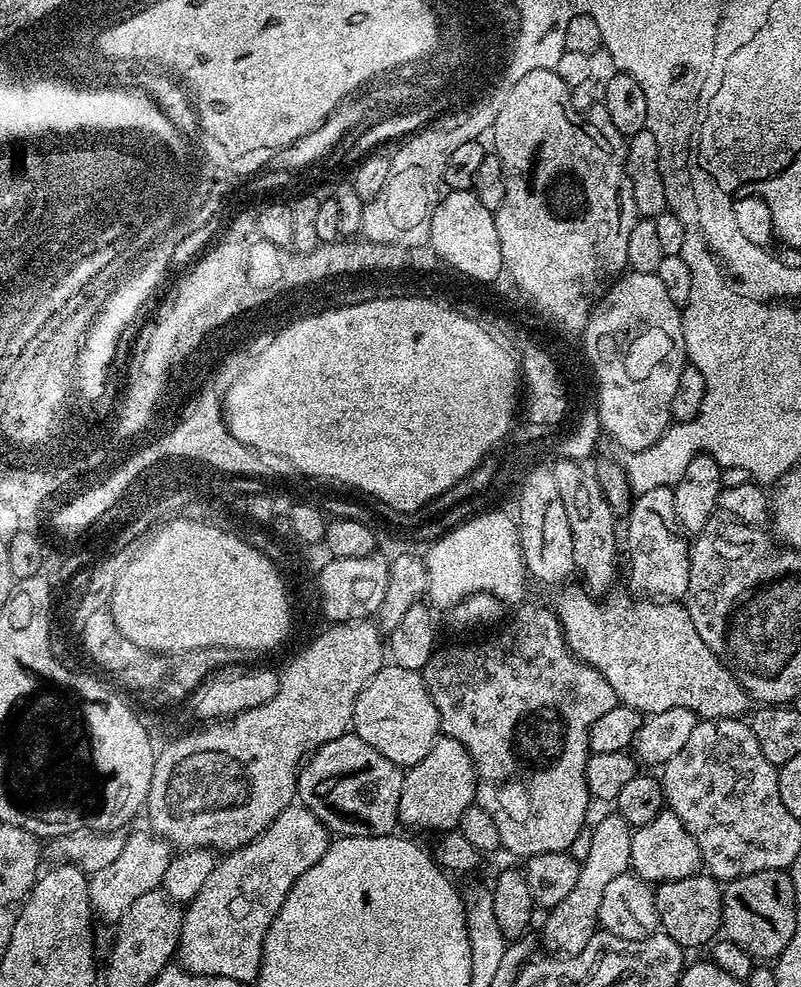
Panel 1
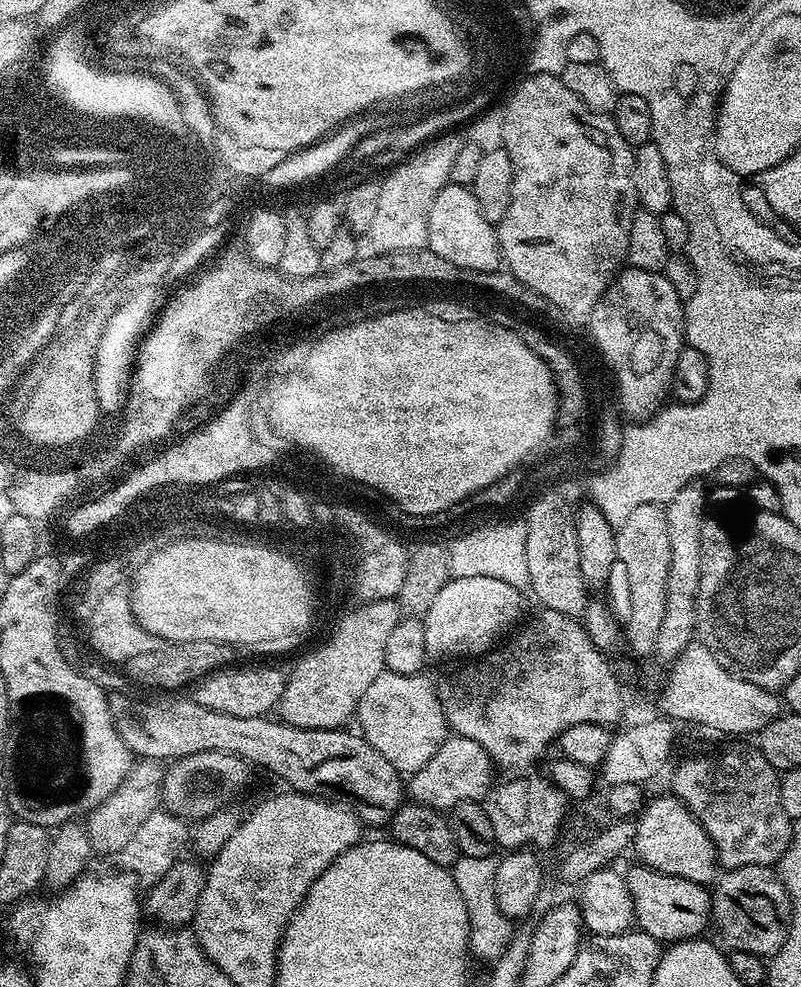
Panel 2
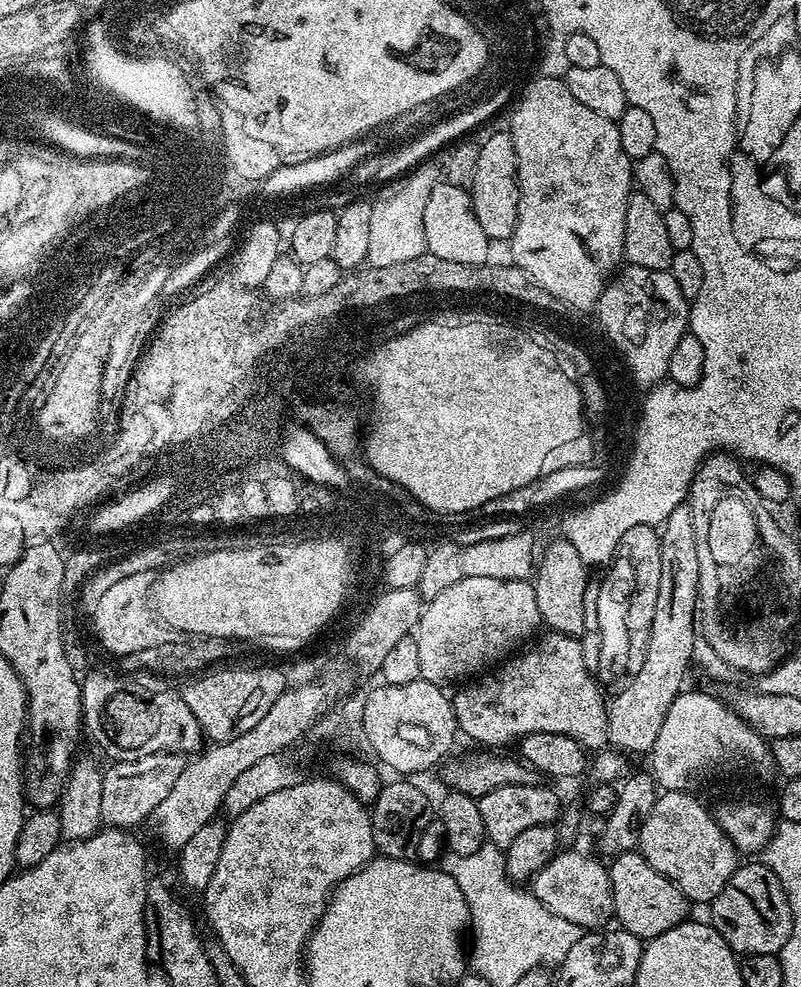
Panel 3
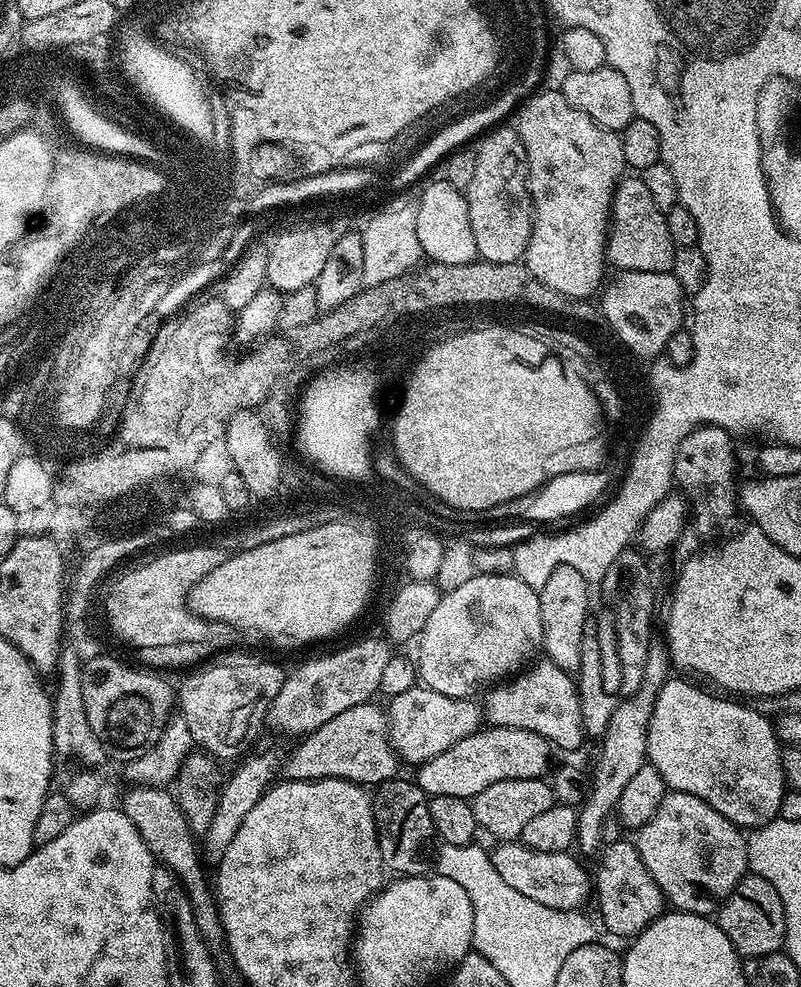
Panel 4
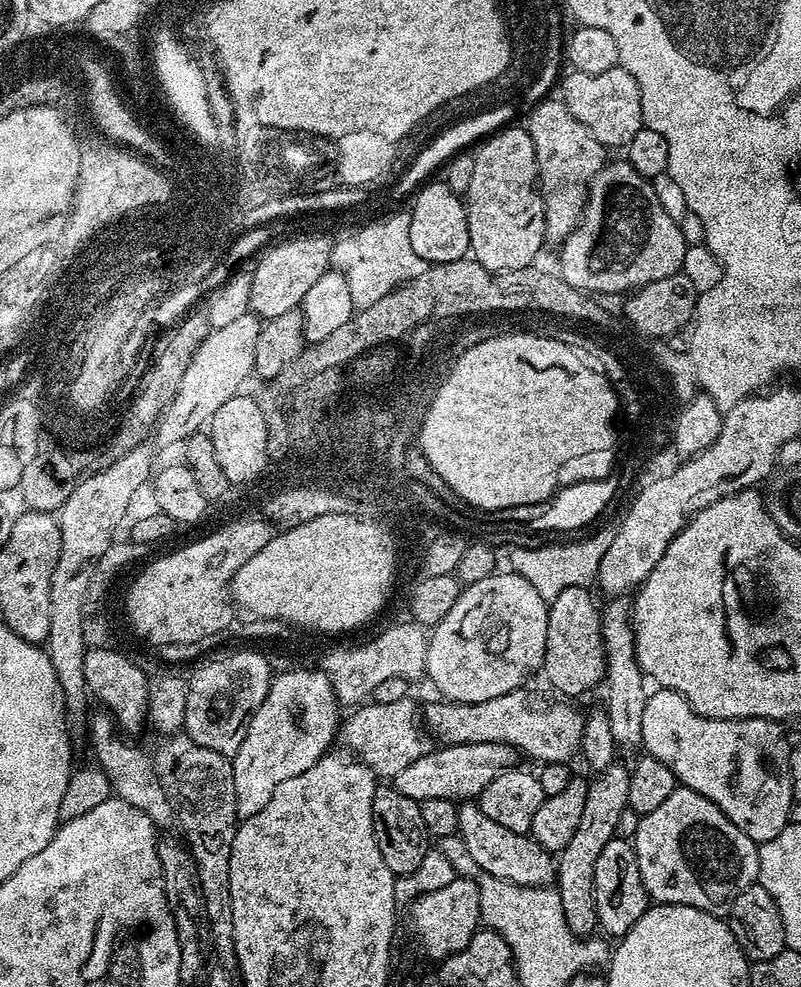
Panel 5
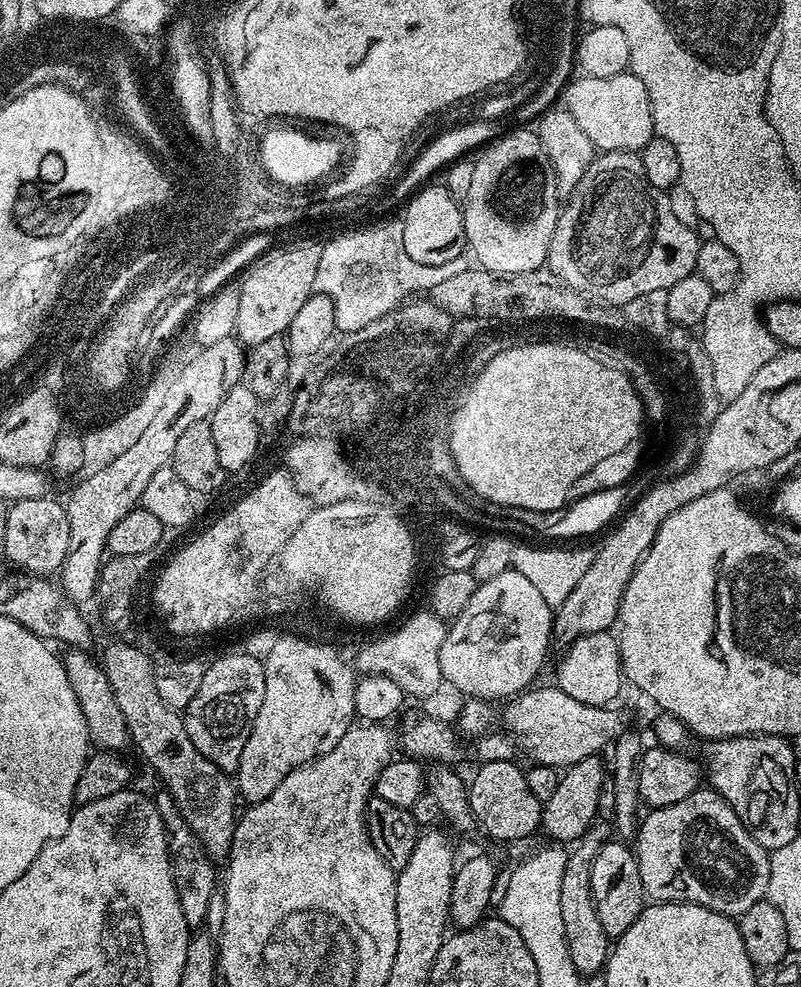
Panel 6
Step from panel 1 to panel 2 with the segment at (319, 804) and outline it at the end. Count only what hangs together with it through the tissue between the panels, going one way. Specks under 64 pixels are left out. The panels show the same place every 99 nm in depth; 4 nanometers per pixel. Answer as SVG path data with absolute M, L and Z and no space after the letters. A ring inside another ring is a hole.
M124 692L111 693L108 696L108 708L112 711L114 726L133 757L171 762L199 752L231 752L234 756L244 757L253 765L261 764L262 767L269 768L274 775L281 776L288 783L285 785L291 791L343 802L355 812L364 826L387 825L392 815L400 809L400 805L405 803L406 784L401 772L390 766L390 762L386 762L386 758L382 758L382 754L378 754L378 750L374 750L374 746L370 746L370 742L355 731L352 733L338 728L299 728L293 724L285 724L283 719L272 720L273 718L268 716L234 718L230 714L222 714L202 706L195 698L188 697L187 700L184 694L140 695L144 696L127 696Z

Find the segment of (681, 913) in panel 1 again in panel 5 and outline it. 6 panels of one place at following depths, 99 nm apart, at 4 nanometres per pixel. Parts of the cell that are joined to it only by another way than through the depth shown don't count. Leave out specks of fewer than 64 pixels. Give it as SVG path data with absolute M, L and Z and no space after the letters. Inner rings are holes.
M621 838L606 842L598 862L594 862L594 894L596 895L596 922L601 933L612 938L624 936L642 918L650 906L650 897L640 877L640 871L634 859L634 848Z

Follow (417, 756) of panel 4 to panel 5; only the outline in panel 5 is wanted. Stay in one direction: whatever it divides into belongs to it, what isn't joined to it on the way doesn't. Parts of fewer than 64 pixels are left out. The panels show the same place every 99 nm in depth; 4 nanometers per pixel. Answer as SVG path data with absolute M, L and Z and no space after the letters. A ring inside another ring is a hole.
M527 687L510 690L502 698L490 698L490 702L477 704L424 704L422 719L431 735L441 745L473 744L474 742L498 742L515 748L517 753L529 756L535 762L563 764L580 752L585 713L571 708L571 703L556 698L547 700Z

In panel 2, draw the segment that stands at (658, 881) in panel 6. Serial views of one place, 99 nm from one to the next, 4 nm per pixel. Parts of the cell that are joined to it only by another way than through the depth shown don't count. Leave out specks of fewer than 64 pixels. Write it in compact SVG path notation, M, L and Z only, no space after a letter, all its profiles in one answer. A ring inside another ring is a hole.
M665 794L657 800L649 799L635 825L634 852L640 855L639 863L643 867L653 868L674 878L686 878L690 882L705 886L711 885L717 879L718 865L714 842L710 834L706 834L698 818L690 814L688 807L678 797Z

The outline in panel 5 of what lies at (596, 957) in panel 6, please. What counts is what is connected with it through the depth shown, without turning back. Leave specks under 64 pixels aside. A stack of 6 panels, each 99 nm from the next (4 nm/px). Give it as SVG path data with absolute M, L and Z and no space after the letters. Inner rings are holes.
M615 762L606 767L606 770L595 773L588 780L586 806L582 806L582 818L578 822L578 830L574 830L570 843L558 853L554 889L562 902L562 914L566 918L566 926L570 926L570 930L577 938L591 937L597 931L594 862L598 862L598 854L602 854L606 842L610 842L617 835L616 827L619 826L624 812L629 811L629 794L630 768L627 763L624 765Z

